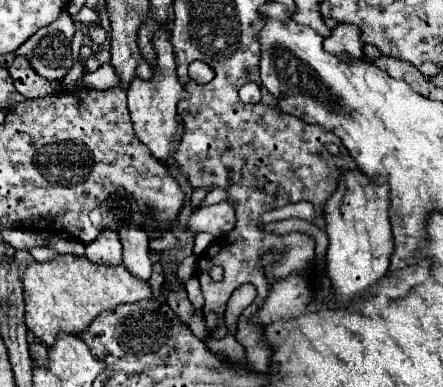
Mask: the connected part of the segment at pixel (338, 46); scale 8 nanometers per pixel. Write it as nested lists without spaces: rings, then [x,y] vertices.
[[[338,24],[328,38],[324,38],[324,50],[330,54],[350,54],[362,58],[364,44],[360,40],[360,28],[354,24]]]

